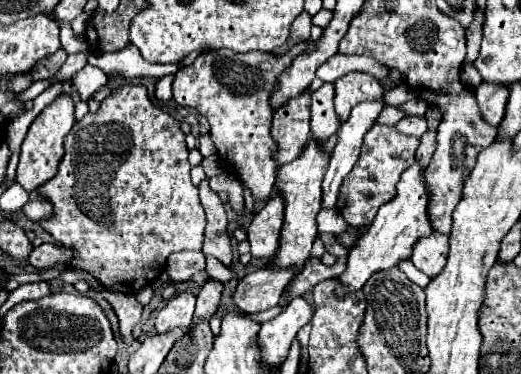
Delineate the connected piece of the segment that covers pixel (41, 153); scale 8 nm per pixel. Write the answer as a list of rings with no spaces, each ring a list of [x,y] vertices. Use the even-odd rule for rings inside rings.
[[[60,94],[50,106],[46,106],[36,120],[32,122],[24,142],[22,142],[22,150],[20,150],[20,162],[18,162],[18,170],[16,170],[16,182],[22,184],[26,188],[26,192],[32,192],[34,188],[42,186],[46,180],[50,180],[56,170],[58,170],[58,162],[64,156],[64,136],[70,132],[70,128],[74,126],[74,102],[68,94]]]

